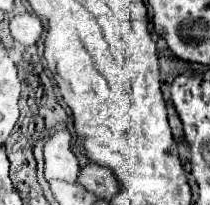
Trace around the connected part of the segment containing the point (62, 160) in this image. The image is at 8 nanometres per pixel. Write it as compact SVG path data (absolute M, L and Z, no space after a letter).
M57 131L45 143L45 177L77 183L81 165L71 151L71 135L67 131Z

